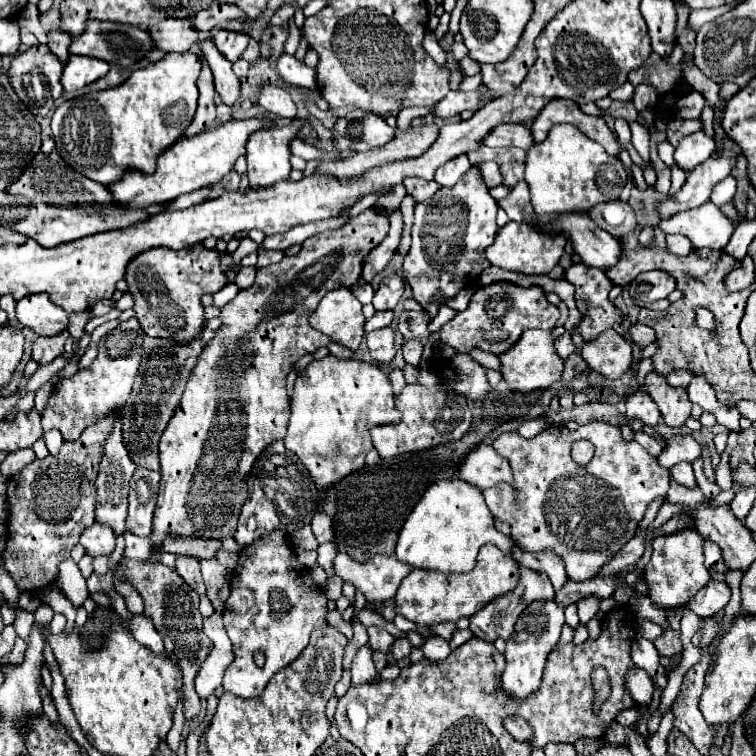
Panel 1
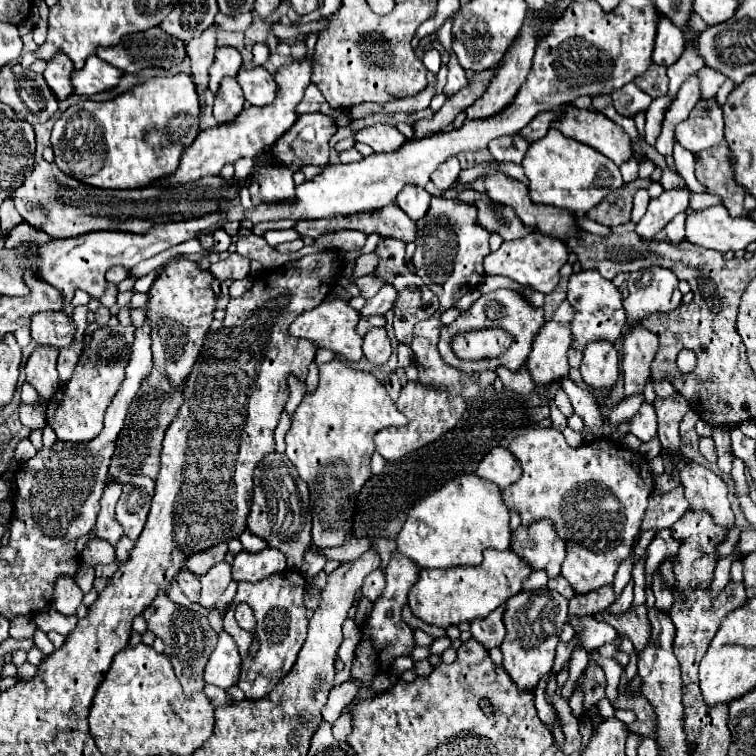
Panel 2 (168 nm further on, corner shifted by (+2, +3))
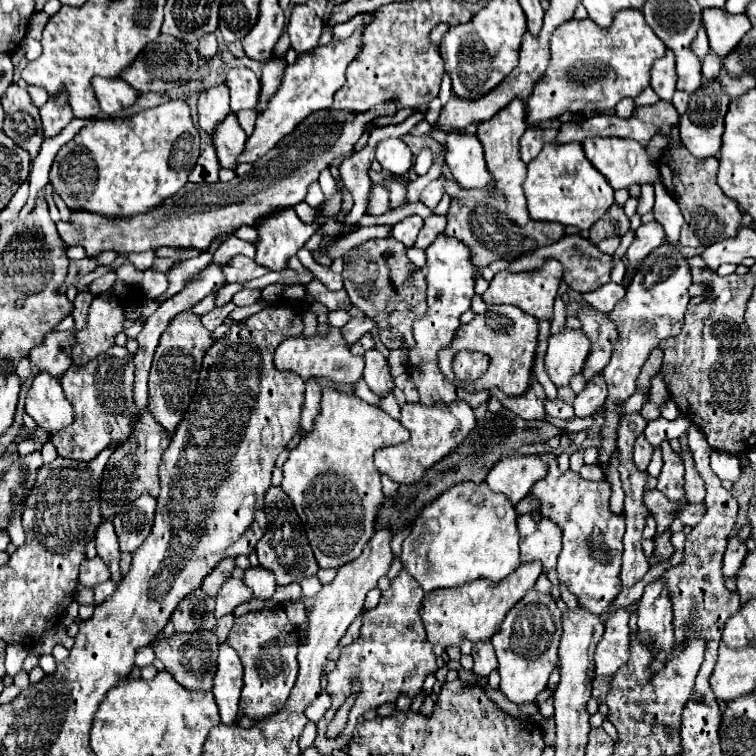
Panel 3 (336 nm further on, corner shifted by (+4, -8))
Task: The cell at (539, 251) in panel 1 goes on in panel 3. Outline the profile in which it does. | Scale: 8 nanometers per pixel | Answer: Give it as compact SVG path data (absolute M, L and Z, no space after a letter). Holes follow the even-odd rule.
M550 259L544 263L544 267L540 271L532 271L532 273L508 273L508 271L500 271L494 275L490 287L486 289L486 293L482 295L484 303L488 305L502 305L502 303L510 303L520 307L524 313L530 313L538 319L552 319L552 307L558 295L558 287L562 281L562 267L556 259Z

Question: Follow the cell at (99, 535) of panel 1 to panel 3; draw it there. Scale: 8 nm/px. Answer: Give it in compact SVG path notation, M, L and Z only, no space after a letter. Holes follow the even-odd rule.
M100 557L84 559L84 563L80 565L80 585L94 589L98 583L104 583L108 579L110 579L110 571Z

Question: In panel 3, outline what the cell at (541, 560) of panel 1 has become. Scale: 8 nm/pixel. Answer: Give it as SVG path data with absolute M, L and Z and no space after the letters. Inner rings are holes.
M524 513L518 517L520 559L542 561L544 571L554 569L562 551L562 531L540 513Z

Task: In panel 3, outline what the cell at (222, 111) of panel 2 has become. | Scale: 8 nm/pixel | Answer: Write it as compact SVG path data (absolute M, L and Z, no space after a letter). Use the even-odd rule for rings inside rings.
M232 113L216 127L212 143L216 145L220 165L224 169L236 171L236 167L238 167L238 155L244 151L246 135L244 135L242 127L238 125L238 121L236 121L236 117Z

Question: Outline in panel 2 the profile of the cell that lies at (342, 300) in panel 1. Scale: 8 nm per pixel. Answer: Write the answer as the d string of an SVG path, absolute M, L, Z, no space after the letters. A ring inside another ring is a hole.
M332 298L332 300L324 300L318 308L302 312L290 324L290 334L298 336L298 338L308 338L308 340L316 342L320 348L328 348L342 358L360 360L360 356L362 356L362 336L358 336L358 332L356 332L358 320L360 320L360 314L354 308L350 308L348 300Z

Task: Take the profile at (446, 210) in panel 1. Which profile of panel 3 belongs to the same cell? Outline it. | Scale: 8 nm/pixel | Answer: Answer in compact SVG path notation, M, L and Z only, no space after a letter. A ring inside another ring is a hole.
M438 235L436 241L426 249L428 263L426 263L426 279L428 279L428 309L422 319L414 323L414 339L416 345L410 349L410 367L416 371L420 377L412 377L418 393L420 393L420 403L422 405L432 405L432 403L454 403L456 399L466 401L472 409L488 401L488 391L458 391L458 387L448 381L440 369L438 369L438 351L448 347L452 343L452 337L456 329L460 327L460 315L470 309L472 297L474 297L474 273L478 267L474 267L470 259L470 249L460 243L454 237Z

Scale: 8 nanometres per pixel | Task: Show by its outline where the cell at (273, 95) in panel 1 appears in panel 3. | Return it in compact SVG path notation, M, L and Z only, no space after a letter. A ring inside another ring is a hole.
M234 67L228 71L226 81L230 89L230 107L232 111L254 109L260 95L260 79L246 67Z

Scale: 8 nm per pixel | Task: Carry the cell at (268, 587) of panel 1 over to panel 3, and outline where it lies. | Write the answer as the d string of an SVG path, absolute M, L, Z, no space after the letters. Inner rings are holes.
M274 607L238 617L228 635L228 643L236 649L244 663L244 689L240 697L240 713L248 719L262 721L268 715L280 711L296 683L298 673L298 633L288 621L284 609Z

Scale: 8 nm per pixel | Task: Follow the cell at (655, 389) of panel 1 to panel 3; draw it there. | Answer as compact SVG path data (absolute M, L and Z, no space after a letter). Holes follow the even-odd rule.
M662 443L662 455L664 455L664 469L658 477L658 491L664 493L670 501L682 501L684 499L684 465L678 453L670 449L670 445Z

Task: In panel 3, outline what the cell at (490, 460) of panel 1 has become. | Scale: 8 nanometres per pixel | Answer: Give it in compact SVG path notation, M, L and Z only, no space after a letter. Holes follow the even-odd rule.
M538 455L508 457L500 459L500 463L492 467L486 483L492 491L504 493L512 505L518 505L520 499L530 495L532 483L544 479L546 473L548 467L544 467L544 461Z

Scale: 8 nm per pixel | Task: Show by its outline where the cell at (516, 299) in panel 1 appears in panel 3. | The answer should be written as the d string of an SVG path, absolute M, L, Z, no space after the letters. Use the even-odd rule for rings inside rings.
M488 305L486 313L476 315L470 323L458 327L452 345L440 351L438 361L440 361L440 371L458 387L472 385L476 390L490 390L492 387L498 387L506 395L518 397L518 395L524 395L526 389L530 387L530 371L534 365L536 347L538 347L538 319L536 317L512 305ZM464 349L484 353L490 359L486 373L470 383L460 381L452 373L452 359L458 351L464 351Z

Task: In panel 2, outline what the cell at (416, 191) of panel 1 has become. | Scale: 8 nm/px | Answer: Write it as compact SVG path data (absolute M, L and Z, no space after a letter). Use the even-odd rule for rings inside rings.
M406 186L398 198L396 198L396 204L412 218L412 220L418 220L426 214L428 206L430 206L430 194L424 190L424 188L418 188L418 186Z

